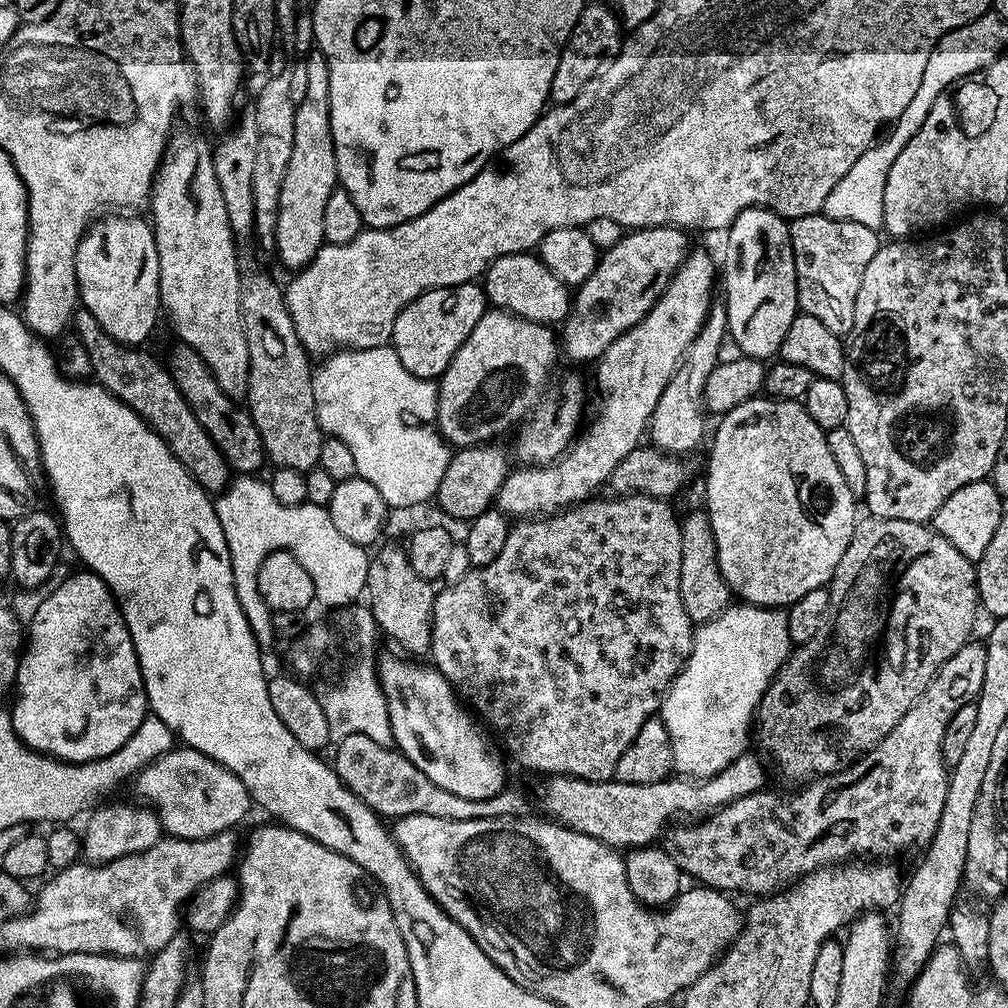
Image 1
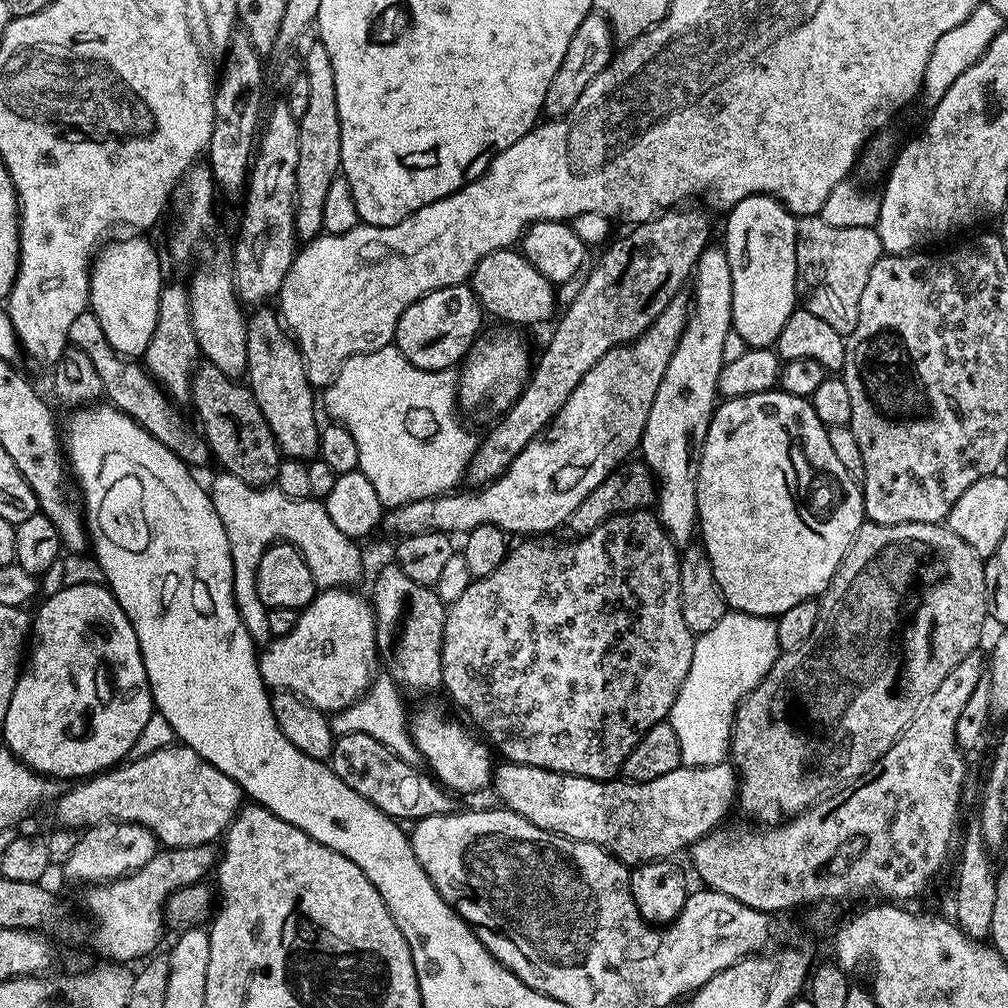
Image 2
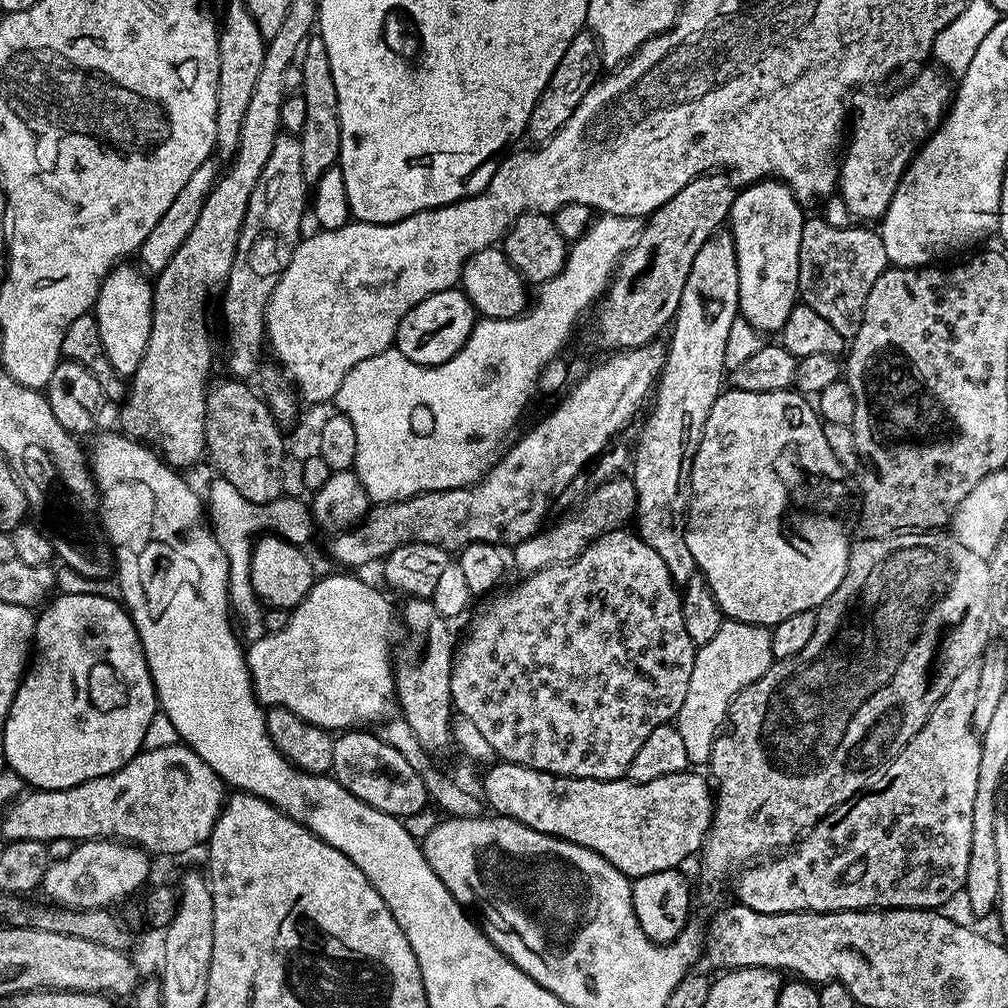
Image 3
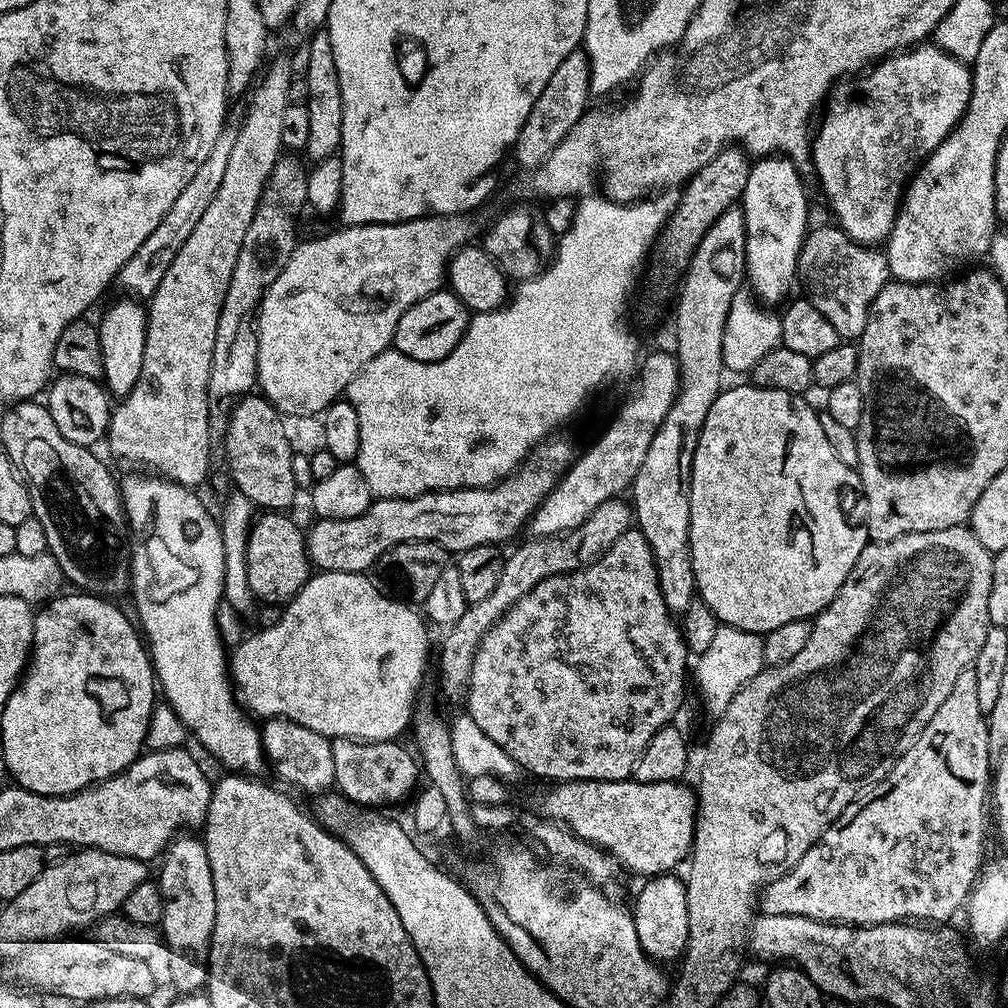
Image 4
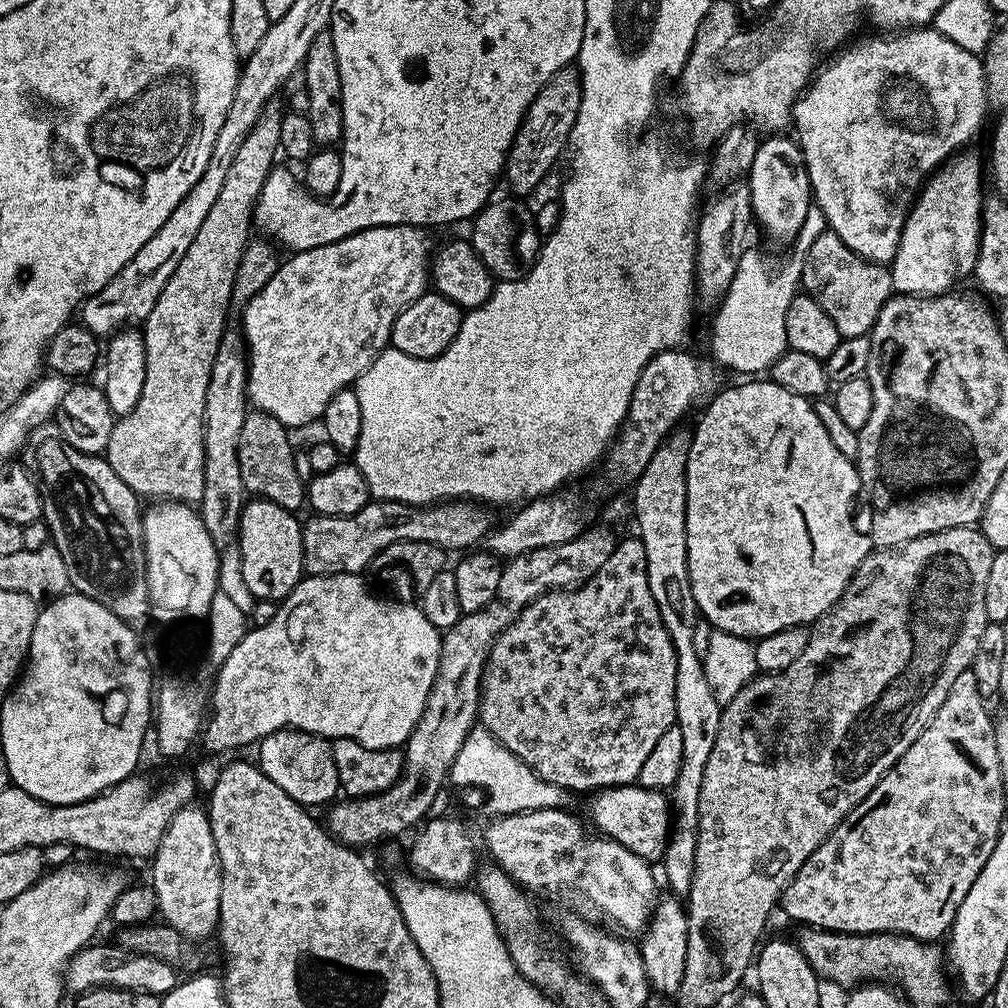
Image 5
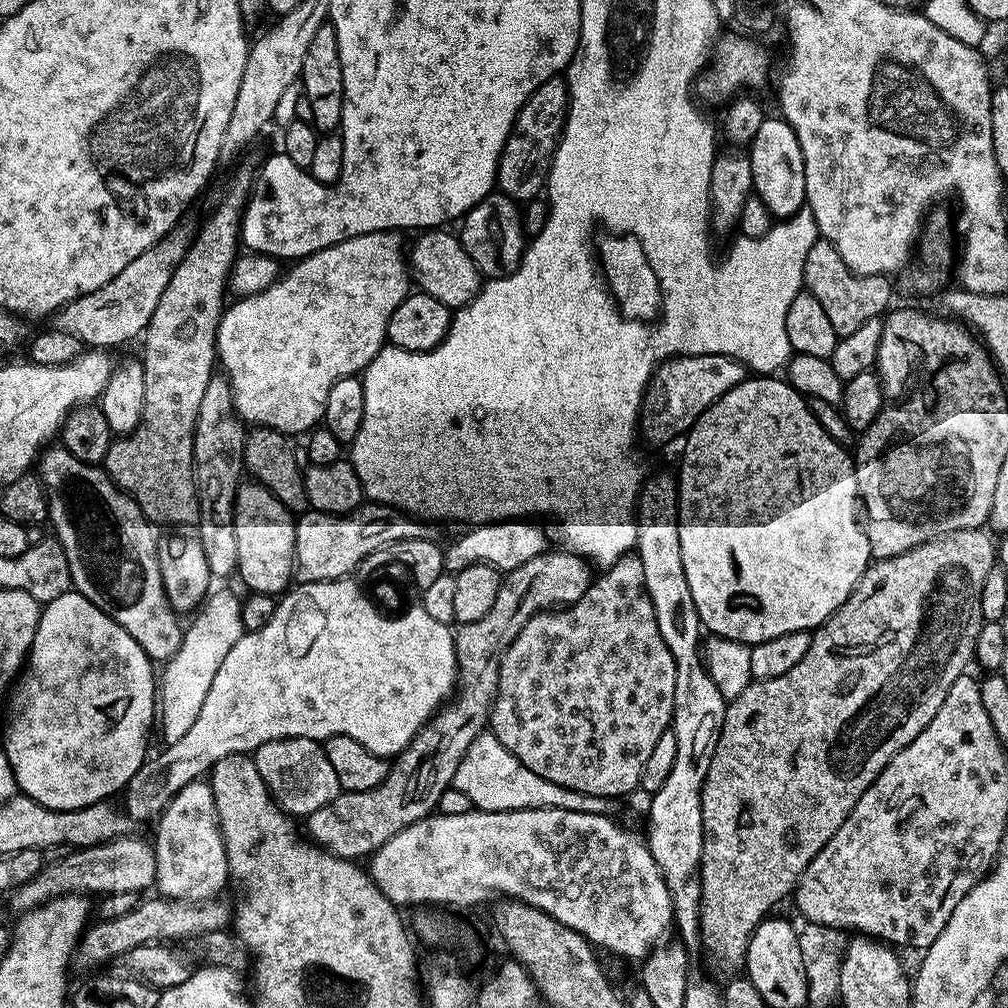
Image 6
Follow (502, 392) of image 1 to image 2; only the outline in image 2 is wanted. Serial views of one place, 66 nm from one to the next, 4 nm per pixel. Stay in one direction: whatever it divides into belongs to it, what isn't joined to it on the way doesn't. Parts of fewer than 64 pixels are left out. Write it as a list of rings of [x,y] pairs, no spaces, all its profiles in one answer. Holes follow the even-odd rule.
[[[501,327],[501,332],[481,335],[468,350],[458,368],[458,404],[468,412],[489,412],[499,417],[512,407],[512,403],[524,392],[530,375],[528,348],[511,327]]]

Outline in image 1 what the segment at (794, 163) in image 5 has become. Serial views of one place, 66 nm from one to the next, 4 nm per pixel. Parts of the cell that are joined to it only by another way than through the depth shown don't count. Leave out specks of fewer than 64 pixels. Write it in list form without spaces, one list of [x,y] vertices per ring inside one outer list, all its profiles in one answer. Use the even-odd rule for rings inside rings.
[[[747,208],[734,218],[726,232],[728,245],[724,248],[724,264],[722,260],[722,288],[724,284],[724,292],[728,295],[728,336],[738,342],[743,355],[753,356],[761,362],[767,361],[767,356],[775,357],[779,353],[782,338],[786,338],[786,330],[790,330],[790,322],[794,322],[798,314],[796,267],[788,226],[789,221],[769,208]]]

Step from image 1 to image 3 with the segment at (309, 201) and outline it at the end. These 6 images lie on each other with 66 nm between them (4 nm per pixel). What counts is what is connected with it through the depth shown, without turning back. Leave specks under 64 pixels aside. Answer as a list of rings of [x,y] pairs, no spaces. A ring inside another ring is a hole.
[[[319,34],[309,35],[298,65],[302,74],[302,94],[306,98],[306,122],[298,133],[302,146],[302,170],[308,182],[318,182],[326,170],[337,167],[342,155],[338,90],[334,90],[334,74],[330,70],[330,54],[326,54],[326,42],[322,42]]]

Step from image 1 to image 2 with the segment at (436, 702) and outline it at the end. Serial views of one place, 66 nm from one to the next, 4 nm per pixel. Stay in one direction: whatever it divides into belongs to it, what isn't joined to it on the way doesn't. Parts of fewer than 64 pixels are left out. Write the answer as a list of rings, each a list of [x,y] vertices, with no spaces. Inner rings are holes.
[[[424,704],[416,713],[412,712],[408,731],[412,734],[414,746],[420,752],[421,761],[425,765],[428,763],[427,771],[445,789],[453,793],[480,792],[491,785],[494,761],[492,762],[493,753],[489,745],[483,739],[475,740],[458,721],[451,720],[438,705]]]

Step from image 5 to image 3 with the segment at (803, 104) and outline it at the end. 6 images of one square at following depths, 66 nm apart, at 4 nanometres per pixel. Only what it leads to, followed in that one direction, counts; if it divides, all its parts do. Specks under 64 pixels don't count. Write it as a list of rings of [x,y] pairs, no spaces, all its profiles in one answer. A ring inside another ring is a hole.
[[[921,67],[913,80],[905,82],[901,88],[893,92],[884,92],[881,96],[856,96],[850,100],[856,109],[850,112],[850,131],[846,136],[846,147],[838,160],[838,194],[846,202],[849,217],[860,222],[879,221],[886,214],[890,206],[890,198],[898,188],[902,174],[907,170],[908,163],[916,155],[917,148],[932,135],[940,126],[944,113],[948,111],[949,103],[954,95],[953,85],[943,71],[935,67]]]

